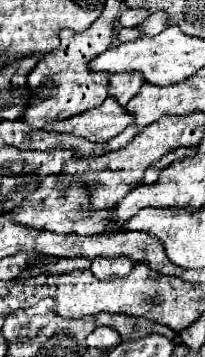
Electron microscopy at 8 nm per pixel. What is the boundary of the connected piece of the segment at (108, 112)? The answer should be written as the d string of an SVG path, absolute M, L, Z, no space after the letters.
M108 97L102 105L70 117L68 121L48 123L46 129L56 133L74 133L88 141L110 141L130 123L132 115L126 113L126 109L120 107L112 97Z

